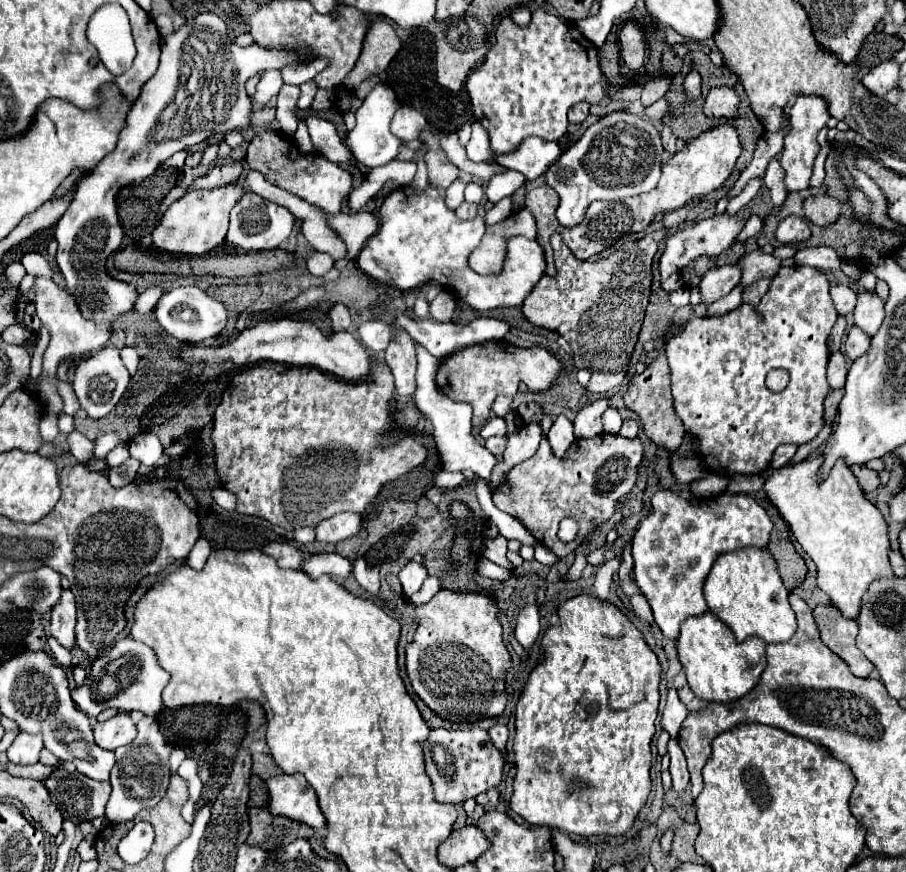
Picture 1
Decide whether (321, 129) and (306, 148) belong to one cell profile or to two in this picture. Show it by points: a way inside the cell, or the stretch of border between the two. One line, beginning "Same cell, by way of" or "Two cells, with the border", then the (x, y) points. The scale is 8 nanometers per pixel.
Two cells, with the border (303, 119), (304, 123), (307, 125), (307, 130), (309, 131), (316, 153)

